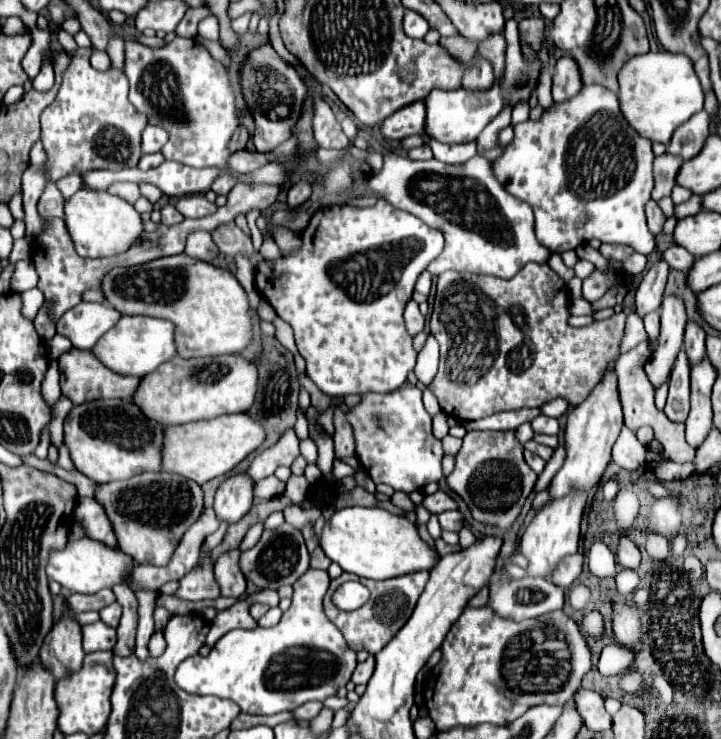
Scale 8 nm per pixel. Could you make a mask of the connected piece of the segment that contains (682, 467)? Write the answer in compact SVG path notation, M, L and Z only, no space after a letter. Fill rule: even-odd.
M663 460L657 468L655 474L659 480L685 480L689 476L695 474L695 462L671 462L671 460Z

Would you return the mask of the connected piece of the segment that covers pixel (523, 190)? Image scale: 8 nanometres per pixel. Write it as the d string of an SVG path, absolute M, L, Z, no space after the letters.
M583 86L583 92L569 100L569 104L555 104L541 116L539 122L523 122L515 126L515 138L507 146L505 154L493 162L497 180L515 198L531 204L535 212L535 234L539 244L551 252L573 250L579 244L592 239L601 243L625 244L648 256L655 250L655 236L649 232L645 222L645 204L653 190L653 150L651 142L645 140L625 120L619 100L613 92L601 86Z

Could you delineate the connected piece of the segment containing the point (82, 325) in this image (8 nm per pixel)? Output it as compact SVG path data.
M81 302L77 304L77 308L65 312L61 324L57 326L57 332L67 336L79 350L93 350L99 338L107 330L111 330L119 322L119 318L121 312L117 312L109 304Z

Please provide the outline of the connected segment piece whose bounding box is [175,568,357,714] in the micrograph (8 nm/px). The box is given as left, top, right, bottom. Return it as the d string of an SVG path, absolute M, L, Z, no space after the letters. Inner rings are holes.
M309 570L293 584L293 604L273 628L231 630L219 638L209 656L191 656L175 672L179 688L191 694L233 700L247 714L277 714L293 710L309 700L323 702L345 686L357 666L355 652L323 612L323 596L329 588L325 570Z

